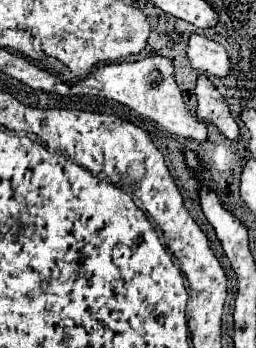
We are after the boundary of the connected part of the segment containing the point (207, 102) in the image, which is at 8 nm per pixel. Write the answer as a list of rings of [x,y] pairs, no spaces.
[[[206,73],[198,75],[198,83],[196,83],[196,99],[198,99],[198,119],[212,123],[220,129],[220,133],[232,141],[238,139],[238,125],[232,119],[226,99],[220,95],[220,91],[214,87],[214,83],[208,79]]]

